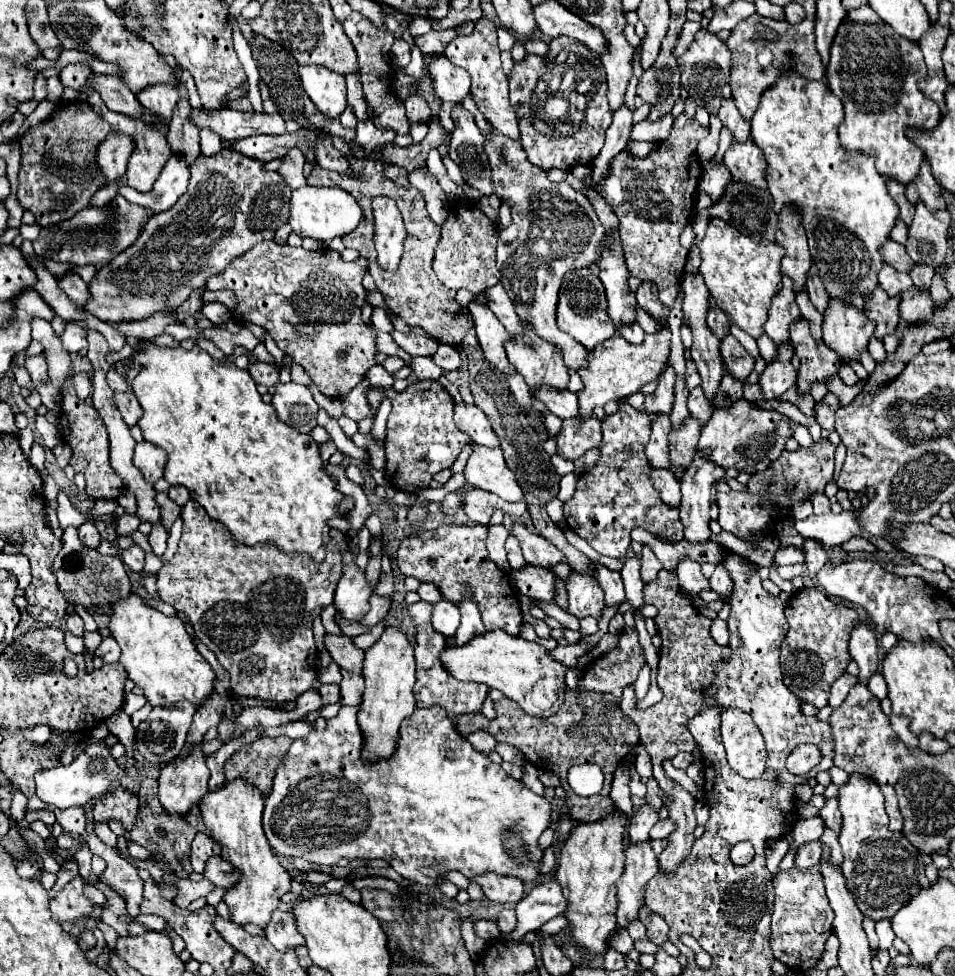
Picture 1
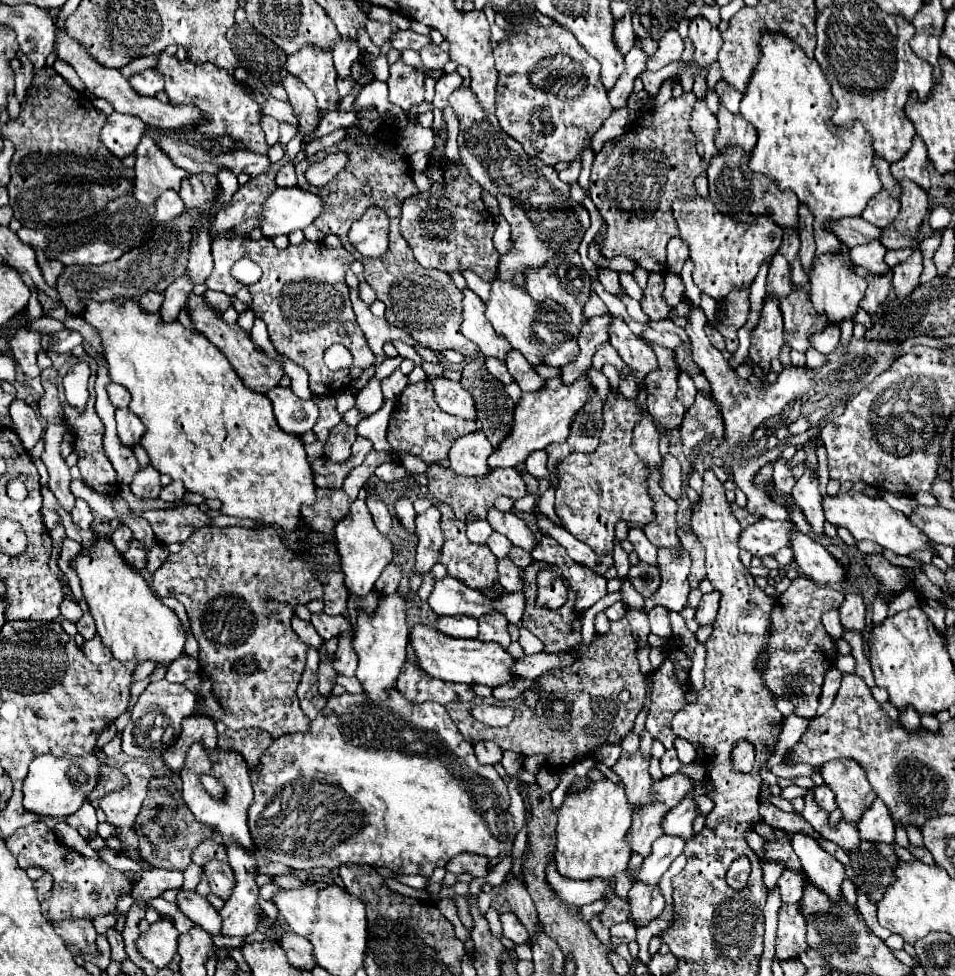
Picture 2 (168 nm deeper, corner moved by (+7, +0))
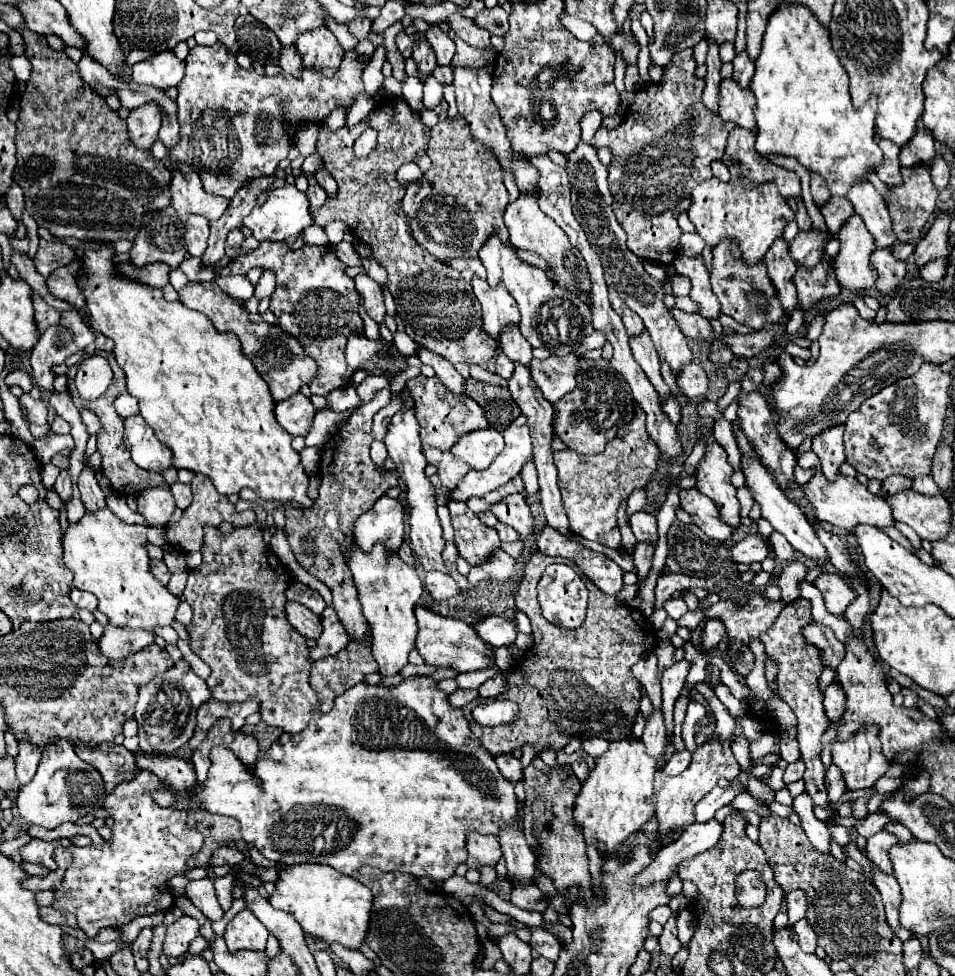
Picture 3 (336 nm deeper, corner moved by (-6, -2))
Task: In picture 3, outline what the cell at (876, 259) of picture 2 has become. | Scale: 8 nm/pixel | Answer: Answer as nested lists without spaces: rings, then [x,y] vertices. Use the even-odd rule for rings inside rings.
[[[859,181],[849,189],[847,199],[863,217],[869,233],[875,237],[877,249],[891,247],[895,243],[895,233],[891,231],[891,217],[887,213],[885,201],[875,191],[875,187],[869,181]]]

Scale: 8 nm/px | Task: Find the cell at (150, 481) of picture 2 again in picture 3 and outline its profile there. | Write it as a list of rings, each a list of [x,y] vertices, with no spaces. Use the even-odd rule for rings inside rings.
[[[167,485],[145,489],[143,493],[137,495],[137,503],[139,503],[137,511],[145,517],[147,525],[151,527],[165,527],[171,513],[175,511],[175,499]]]

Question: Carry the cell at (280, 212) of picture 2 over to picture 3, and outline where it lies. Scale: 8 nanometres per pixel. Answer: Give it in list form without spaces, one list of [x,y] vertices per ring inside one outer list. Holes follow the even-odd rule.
[[[279,185],[275,189],[271,189],[267,193],[267,199],[265,203],[257,205],[245,219],[243,219],[243,225],[251,231],[251,235],[257,239],[257,241],[283,241],[285,237],[297,237],[307,225],[311,225],[313,219],[309,215],[309,201],[307,201],[307,195],[297,191],[295,185]]]

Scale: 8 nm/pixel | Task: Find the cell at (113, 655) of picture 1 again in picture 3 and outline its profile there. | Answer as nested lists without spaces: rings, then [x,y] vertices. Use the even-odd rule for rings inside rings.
[[[107,625],[99,639],[99,647],[105,657],[123,659],[123,657],[151,645],[153,637],[155,635],[151,635],[145,629],[127,629],[127,627]]]

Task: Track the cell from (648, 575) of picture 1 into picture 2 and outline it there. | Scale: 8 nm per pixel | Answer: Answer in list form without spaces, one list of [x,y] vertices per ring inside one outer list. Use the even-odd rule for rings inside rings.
[[[632,527],[630,533],[628,533],[628,541],[634,545],[634,551],[638,553],[640,561],[644,561],[644,563],[648,563],[648,565],[656,565],[656,555],[658,555],[658,551],[656,551],[656,547],[648,541],[648,537],[644,535],[642,529]]]

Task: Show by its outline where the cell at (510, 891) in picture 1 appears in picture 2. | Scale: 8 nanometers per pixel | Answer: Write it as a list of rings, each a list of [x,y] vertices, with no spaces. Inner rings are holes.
[[[458,855],[450,859],[446,865],[446,871],[450,873],[470,873],[472,877],[486,877],[488,875],[488,859],[482,859],[480,855]]]

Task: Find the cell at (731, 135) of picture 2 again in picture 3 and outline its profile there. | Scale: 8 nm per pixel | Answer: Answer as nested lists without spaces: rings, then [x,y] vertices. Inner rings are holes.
[[[733,77],[719,83],[719,117],[733,121],[735,125],[755,131],[755,99],[751,89],[741,89]]]

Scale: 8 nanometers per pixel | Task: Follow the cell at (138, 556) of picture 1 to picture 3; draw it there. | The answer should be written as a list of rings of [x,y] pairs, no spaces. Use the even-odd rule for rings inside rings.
[[[151,561],[151,573],[153,573],[153,577],[159,579],[163,585],[167,585],[169,579],[171,579],[171,573],[169,573],[169,569],[167,569],[167,565],[165,565],[163,561]]]

